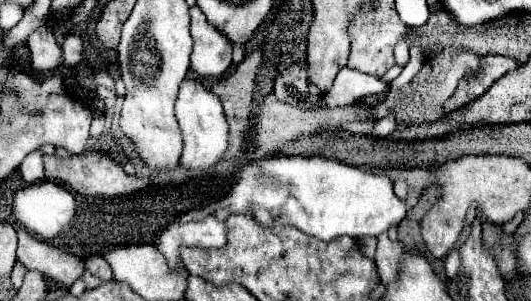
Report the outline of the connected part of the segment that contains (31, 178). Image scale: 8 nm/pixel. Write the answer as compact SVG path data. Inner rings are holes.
M33 151L23 159L19 171L27 183L37 183L43 179L43 159L41 157L43 157L41 151Z

